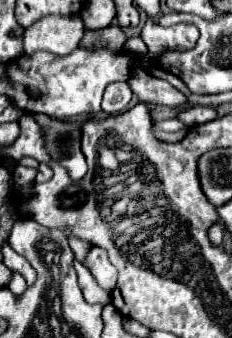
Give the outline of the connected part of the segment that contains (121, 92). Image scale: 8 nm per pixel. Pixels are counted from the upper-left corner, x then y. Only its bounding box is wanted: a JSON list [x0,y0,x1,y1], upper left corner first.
[103,83,131,113]

